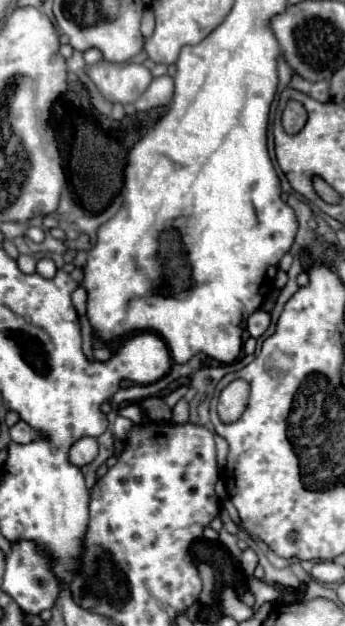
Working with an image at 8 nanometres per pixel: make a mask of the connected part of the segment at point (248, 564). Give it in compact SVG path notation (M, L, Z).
M245 549L245 551L241 553L241 565L243 565L245 573L251 577L251 575L253 575L253 569L257 567L257 555L255 555L253 549Z

